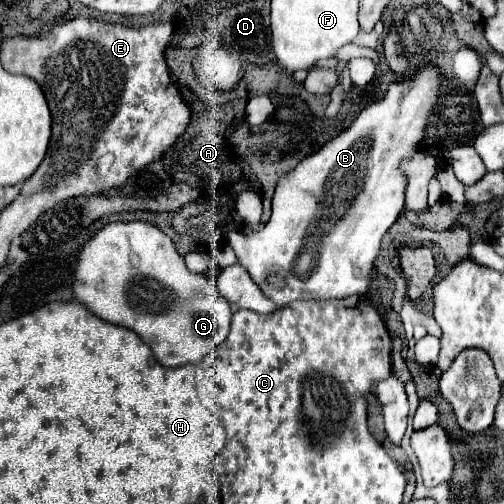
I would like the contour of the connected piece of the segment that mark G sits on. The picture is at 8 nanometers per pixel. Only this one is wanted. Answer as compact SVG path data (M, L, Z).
M133 220L107 224L83 246L75 268L73 300L83 304L101 320L125 326L139 334L165 368L201 362L229 334L231 310L221 292L217 292L217 284L213 284L205 274L189 272L171 238L149 222Z

